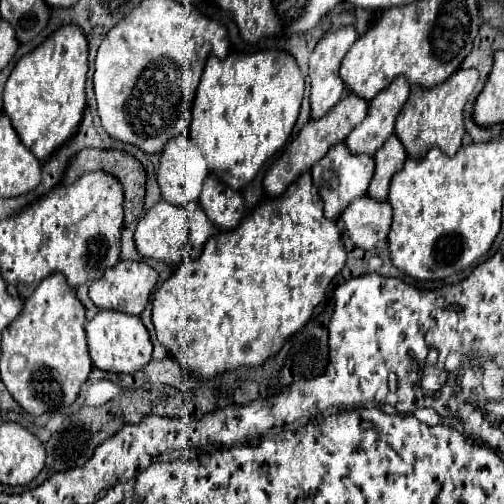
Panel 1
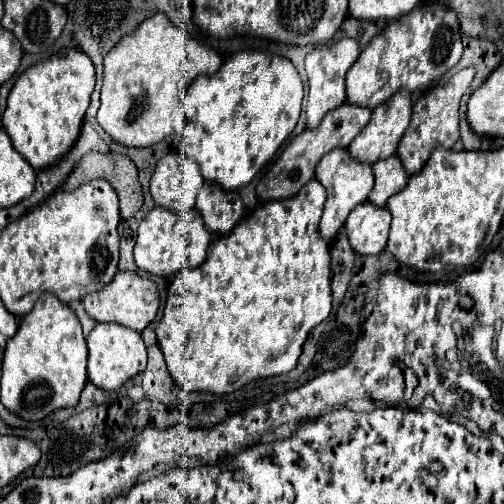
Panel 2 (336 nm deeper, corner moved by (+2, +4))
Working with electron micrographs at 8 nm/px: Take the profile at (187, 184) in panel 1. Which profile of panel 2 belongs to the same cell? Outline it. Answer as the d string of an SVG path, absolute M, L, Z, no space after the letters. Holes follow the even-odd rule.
M171 152L157 162L151 176L151 196L161 208L171 212L191 212L203 182L195 160L181 152Z

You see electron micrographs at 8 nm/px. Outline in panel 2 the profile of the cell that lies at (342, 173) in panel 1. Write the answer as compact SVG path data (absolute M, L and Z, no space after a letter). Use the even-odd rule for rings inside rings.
M333 150L329 152L325 158L321 158L321 162L317 164L317 172L315 178L325 186L327 190L327 202L325 202L325 210L319 222L319 232L323 236L323 240L327 244L331 244L337 236L337 232L343 228L349 212L357 206L363 204L373 188L373 170L369 164L361 164L357 160L351 158L351 154L347 150Z

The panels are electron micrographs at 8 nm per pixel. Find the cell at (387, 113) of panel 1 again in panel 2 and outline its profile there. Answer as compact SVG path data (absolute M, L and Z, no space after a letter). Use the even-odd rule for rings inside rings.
M401 90L373 110L369 124L349 146L351 156L363 164L375 164L393 156L409 120L411 98L409 92Z

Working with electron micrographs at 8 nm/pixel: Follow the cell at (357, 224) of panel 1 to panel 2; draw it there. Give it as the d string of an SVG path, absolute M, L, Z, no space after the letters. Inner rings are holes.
M369 202L353 208L345 222L347 238L353 252L361 256L379 254L387 246L391 214L387 208L377 208Z

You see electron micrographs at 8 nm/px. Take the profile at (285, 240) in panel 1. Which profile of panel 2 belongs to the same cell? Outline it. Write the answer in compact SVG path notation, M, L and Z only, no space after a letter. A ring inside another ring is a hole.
M313 178L295 196L285 198L285 200L269 200L269 202L261 204L251 216L241 220L241 224L237 224L237 228L233 228L233 232L217 238L209 246L207 260L199 268L183 268L171 280L169 294L167 294L167 304L165 304L165 310L163 310L163 318L157 326L157 344L163 352L163 358L165 358L165 364L167 364L167 370L171 374L171 378L175 380L175 384L183 392L189 392L189 394L191 392L229 394L229 392L245 386L251 380L285 374L285 372L289 372L297 366L297 360L303 352L303 344L305 344L309 332L329 316L331 302L333 302L333 294L331 294L331 254L329 254L327 242L319 234L319 218L323 214L323 204L325 204L325 188Z

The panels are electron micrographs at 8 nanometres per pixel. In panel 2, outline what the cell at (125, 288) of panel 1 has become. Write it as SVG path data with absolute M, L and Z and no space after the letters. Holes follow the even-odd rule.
M119 272L103 292L89 294L83 300L85 312L95 320L95 322L115 322L121 326L127 326L135 332L141 332L145 326L149 326L157 314L159 308L159 294L157 286L149 278L141 278L135 272Z

